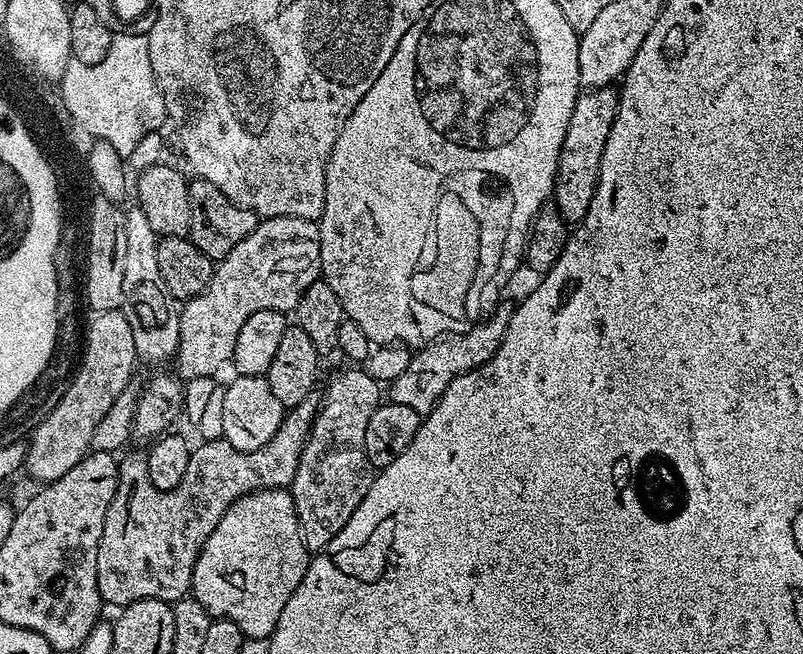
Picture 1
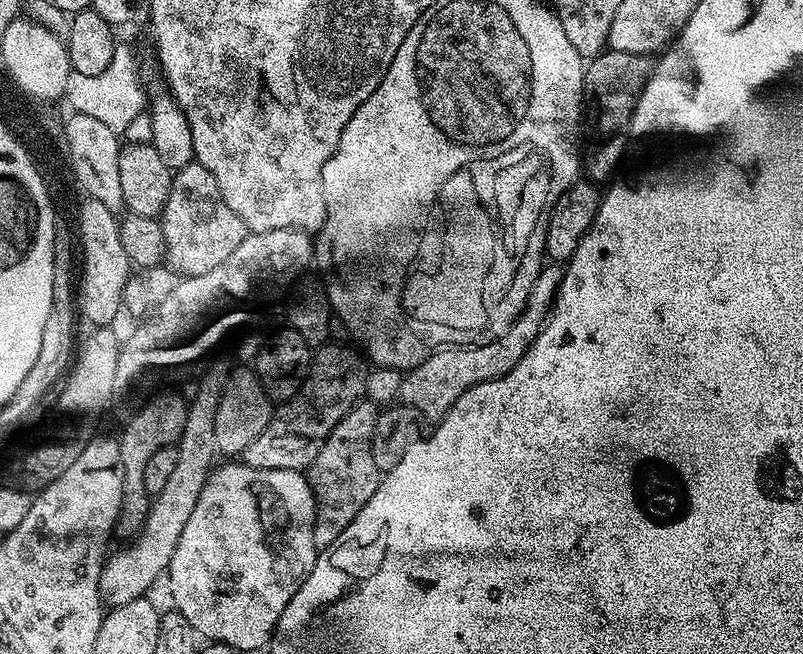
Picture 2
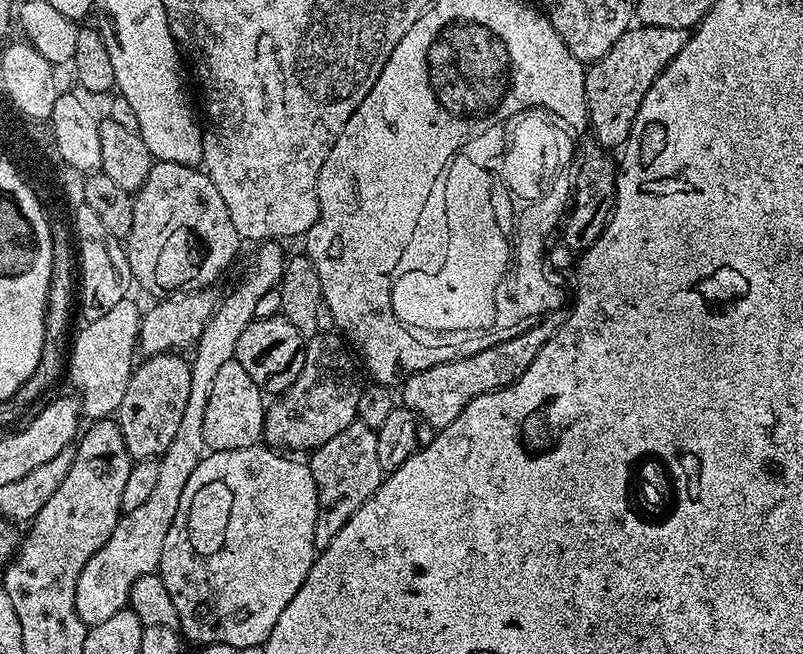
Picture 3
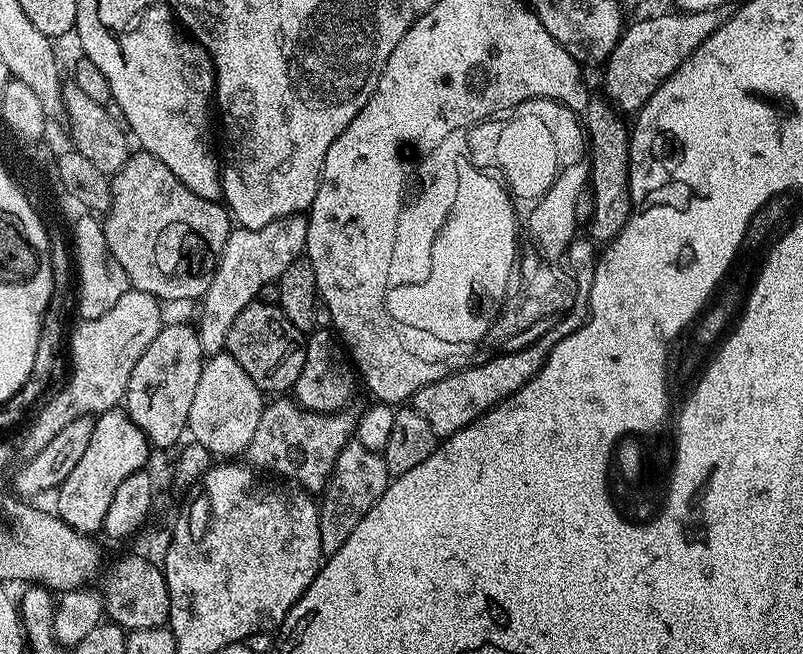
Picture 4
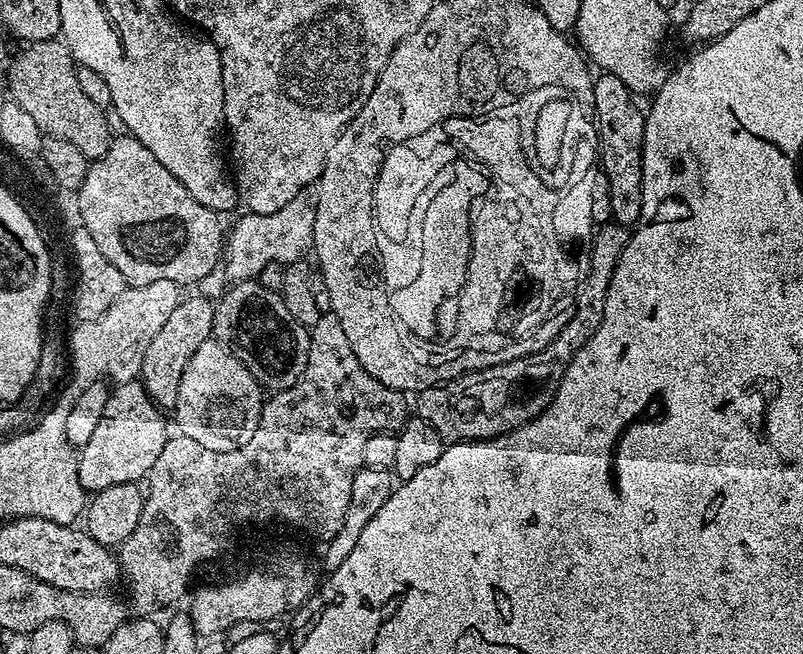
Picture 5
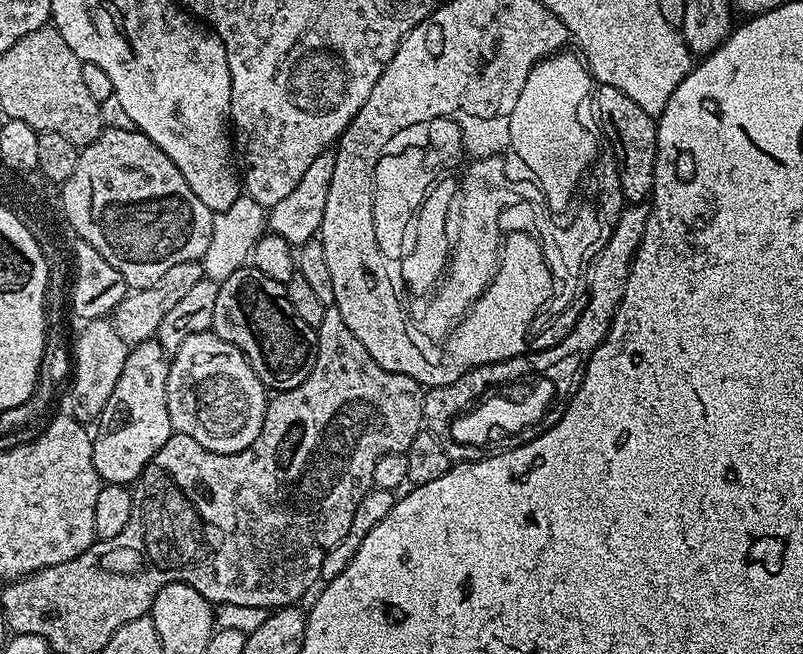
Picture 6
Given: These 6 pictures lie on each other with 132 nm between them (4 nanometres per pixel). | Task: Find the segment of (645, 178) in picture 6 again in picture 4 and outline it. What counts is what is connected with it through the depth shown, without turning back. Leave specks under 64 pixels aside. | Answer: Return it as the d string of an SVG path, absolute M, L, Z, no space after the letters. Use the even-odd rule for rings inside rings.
M593 95L582 108L582 128L586 133L586 163L589 168L590 215L586 235L603 246L614 239L632 217L630 190L630 135L625 117L608 103L603 95ZM600 144L604 144L604 164L600 164Z

